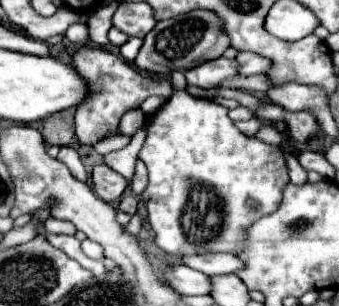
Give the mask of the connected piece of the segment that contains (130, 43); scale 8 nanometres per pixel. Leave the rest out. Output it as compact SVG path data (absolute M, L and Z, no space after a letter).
M132 37L132 39L128 39L128 41L120 47L120 53L122 53L122 57L124 57L126 61L130 61L130 63L132 63L132 61L136 59L136 55L138 55L140 47L142 47L142 39Z

